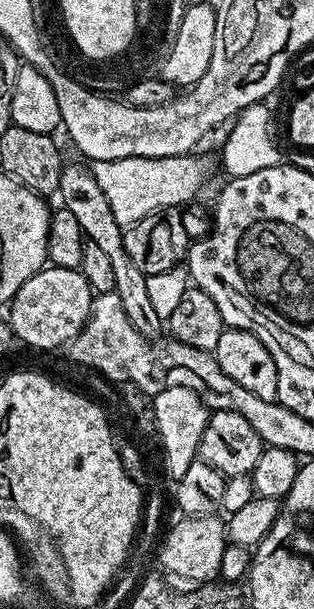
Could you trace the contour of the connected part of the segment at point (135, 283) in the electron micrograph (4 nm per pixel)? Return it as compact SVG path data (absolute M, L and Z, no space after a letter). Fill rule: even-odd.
M75 163L66 164L61 173L59 182L58 196L63 197L62 206L64 210L71 212L76 217L80 231L93 244L100 246L104 254L108 255L110 264L113 268L113 277L116 293L121 299L121 305L129 318L130 324L148 341L158 340L165 327L164 320L155 312L152 302L147 292L147 278L137 265L130 261L128 254L125 253L123 232L124 228L116 221L111 207L103 191L101 191L94 175L88 166Z

